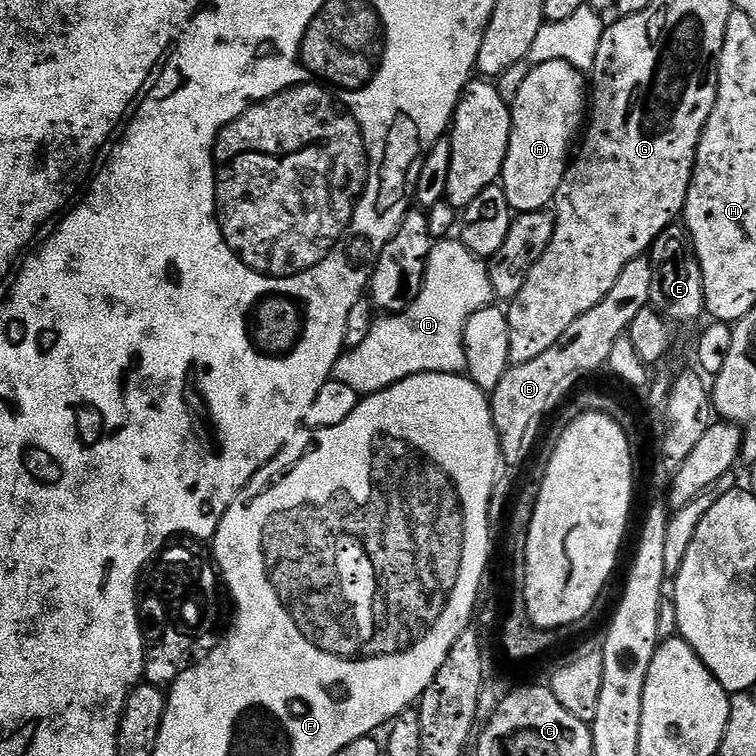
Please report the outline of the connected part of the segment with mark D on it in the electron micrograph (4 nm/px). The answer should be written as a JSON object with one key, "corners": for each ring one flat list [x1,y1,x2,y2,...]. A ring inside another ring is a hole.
{"corners":[[459,239,433,243,425,266,424,284,403,312,385,315,373,323,362,346,347,349,334,369,334,378,359,394,381,392,423,372,465,371,464,327,475,312,493,303,488,264,466,250]]}

